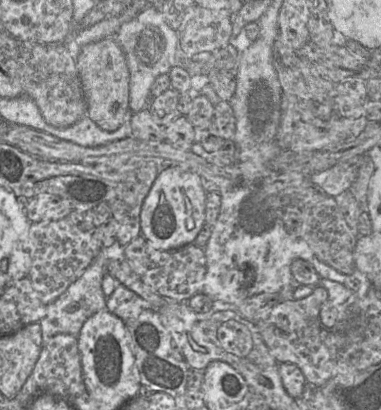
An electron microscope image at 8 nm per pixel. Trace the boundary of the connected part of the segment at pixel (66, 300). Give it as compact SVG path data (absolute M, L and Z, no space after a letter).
M92 263L56 300L44 305L44 312L39 320L42 329L43 345L56 334L78 336L84 322L96 312L106 309L107 297L102 291L102 279L105 267Z

